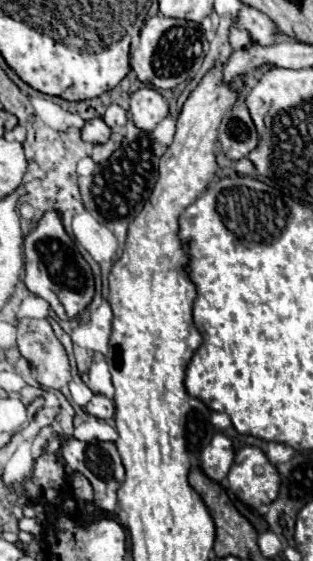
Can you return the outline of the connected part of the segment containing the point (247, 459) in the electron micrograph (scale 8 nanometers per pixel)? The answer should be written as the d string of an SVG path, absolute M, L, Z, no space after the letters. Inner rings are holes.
M243 446L235 452L235 460L227 478L231 492L255 510L271 504L273 498L277 498L281 482L277 468L255 446ZM255 466L263 466L263 476L257 476L253 472Z

